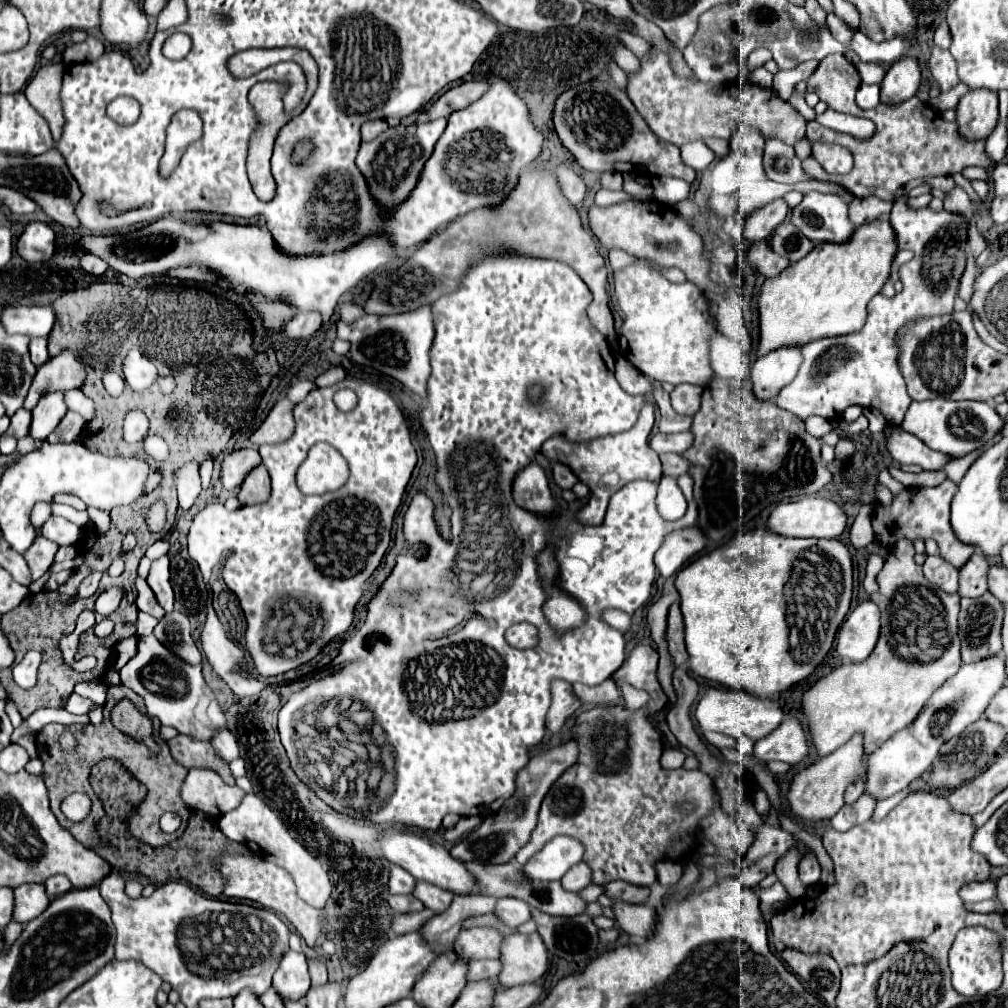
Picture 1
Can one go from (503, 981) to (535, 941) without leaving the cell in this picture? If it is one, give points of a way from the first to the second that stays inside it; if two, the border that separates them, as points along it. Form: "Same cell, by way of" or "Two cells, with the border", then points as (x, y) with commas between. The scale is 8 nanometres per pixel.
Same cell, by way of (521, 959)

